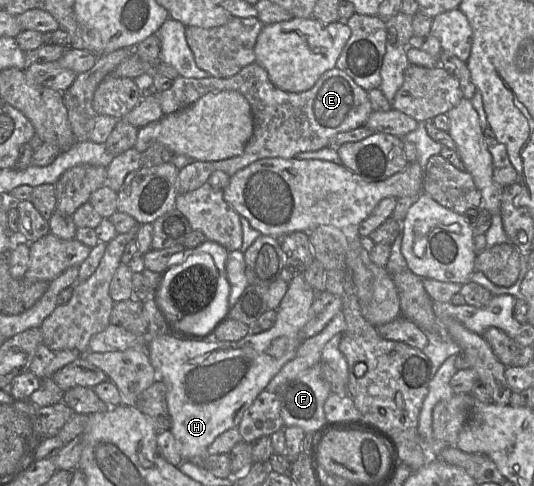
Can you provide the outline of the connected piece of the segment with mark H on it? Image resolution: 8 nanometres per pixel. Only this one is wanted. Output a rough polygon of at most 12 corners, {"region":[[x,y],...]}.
{"region":[[296,275],[270,329],[148,340],[182,461],[237,427],[301,344]]}

